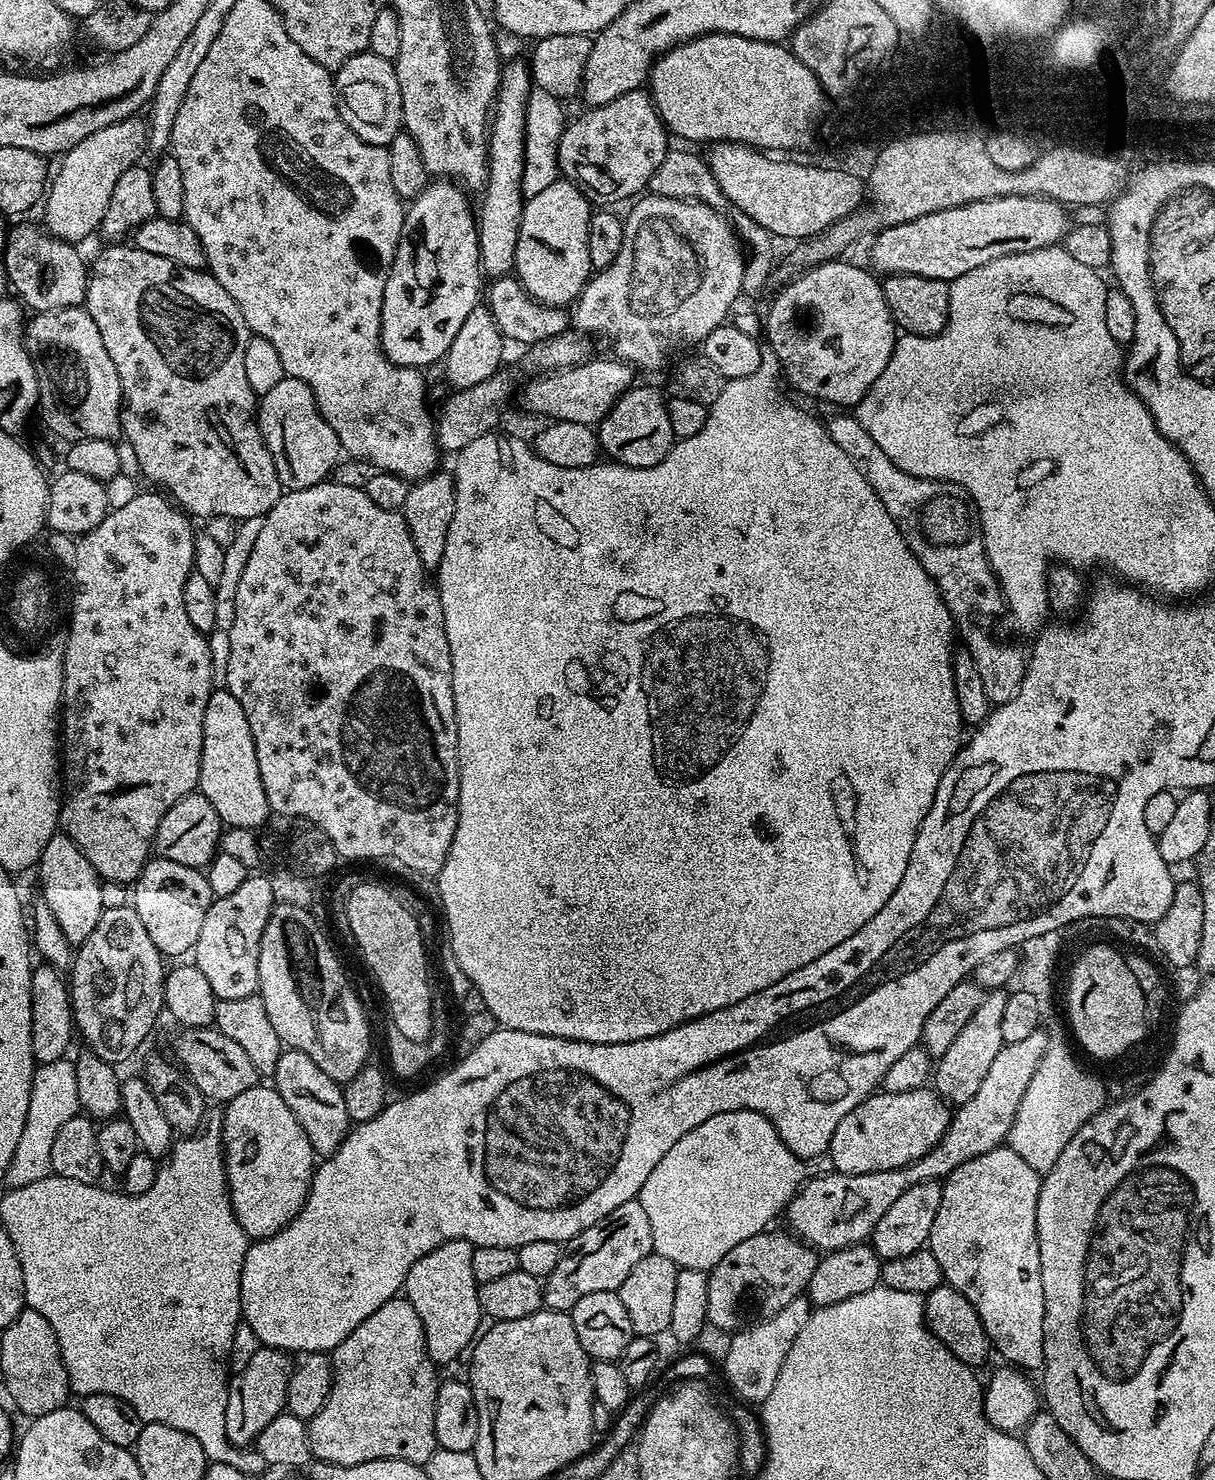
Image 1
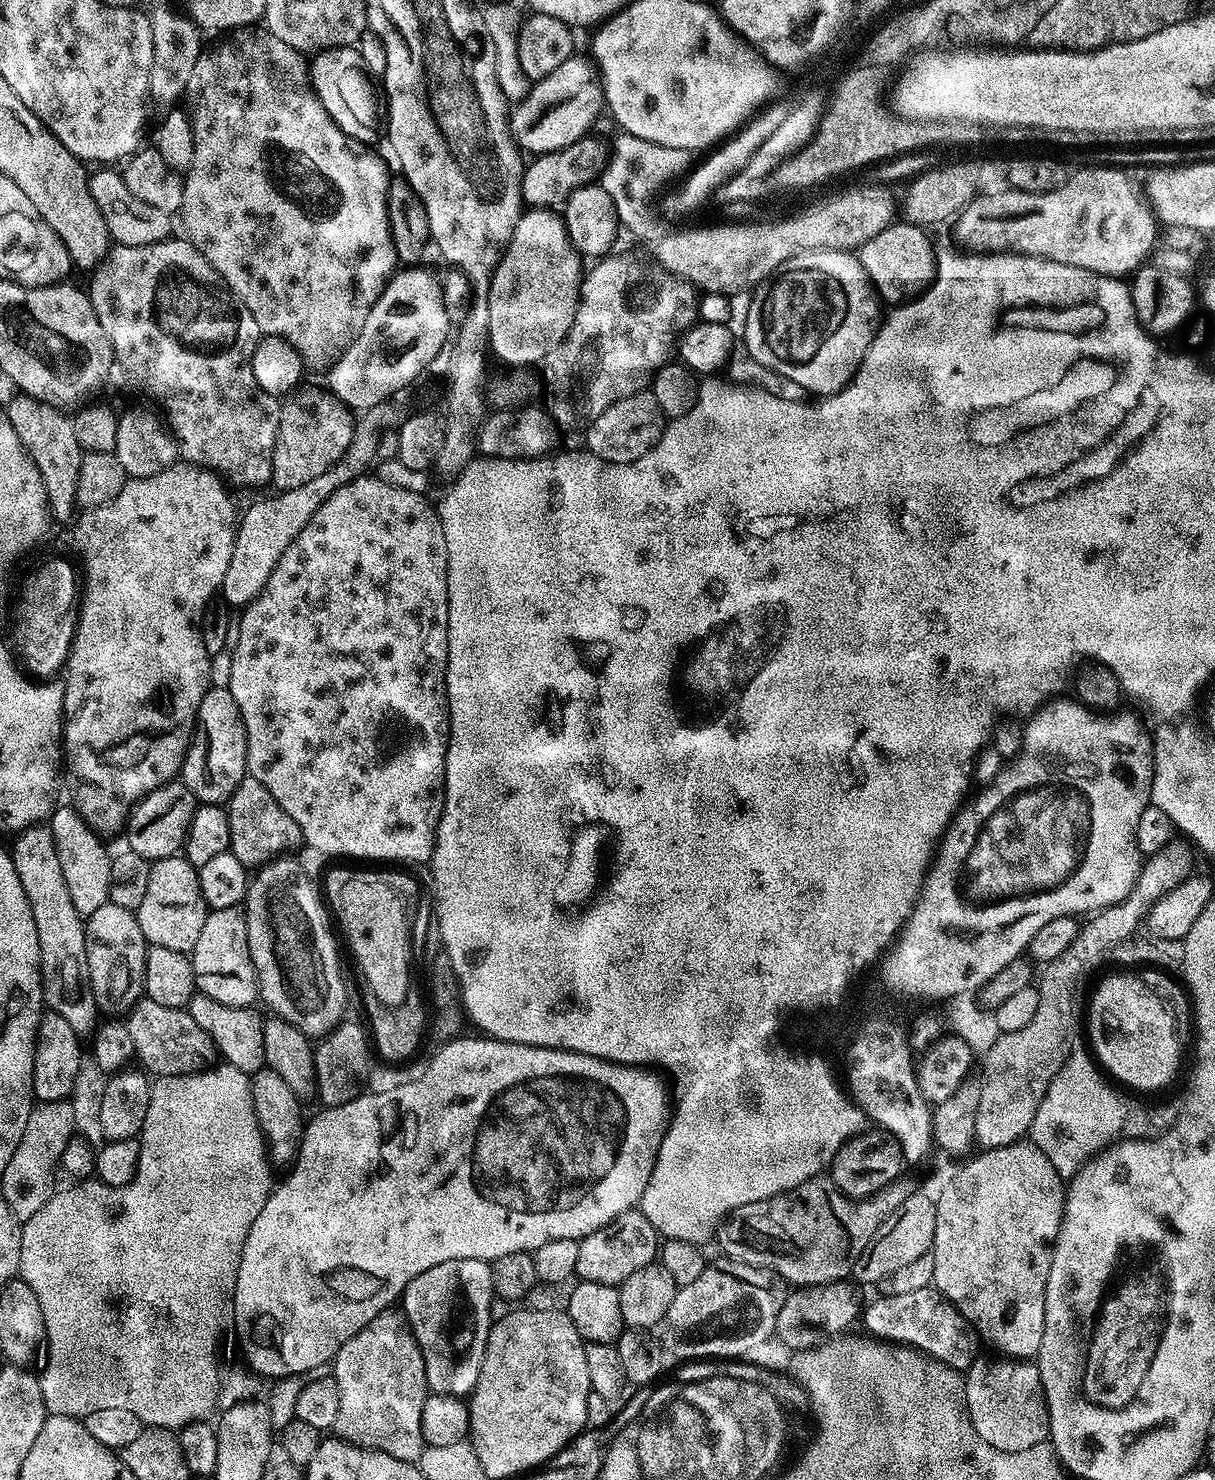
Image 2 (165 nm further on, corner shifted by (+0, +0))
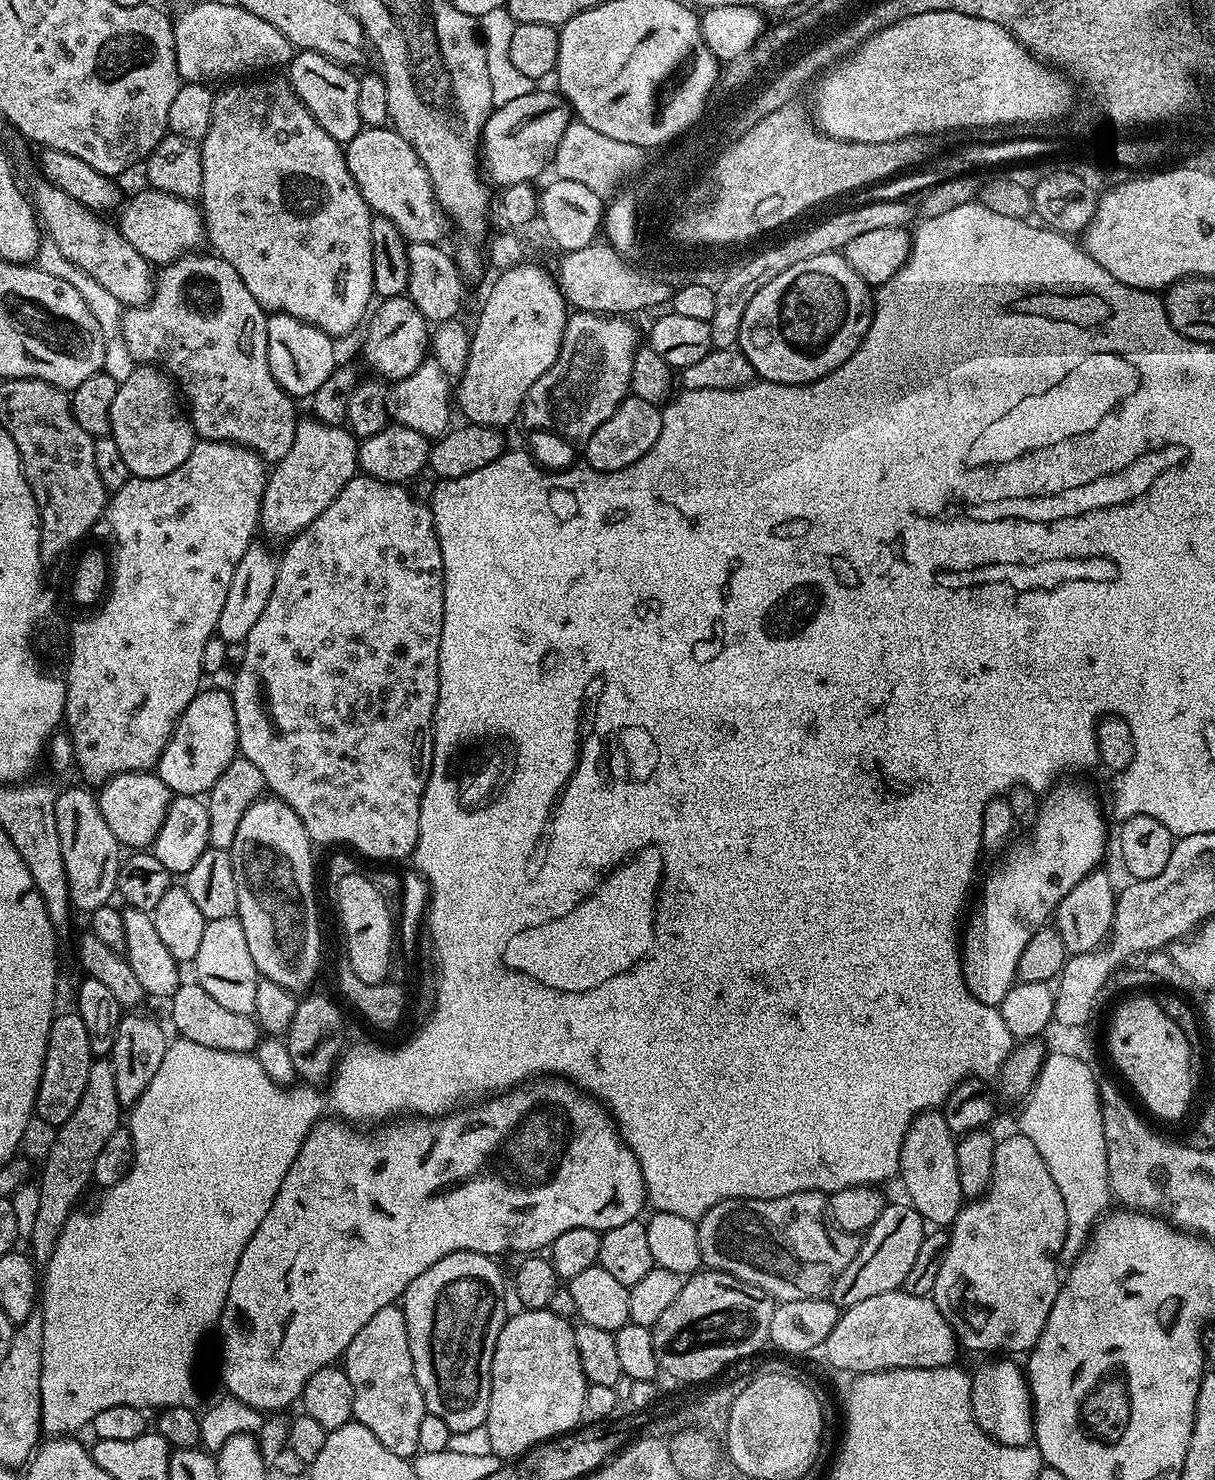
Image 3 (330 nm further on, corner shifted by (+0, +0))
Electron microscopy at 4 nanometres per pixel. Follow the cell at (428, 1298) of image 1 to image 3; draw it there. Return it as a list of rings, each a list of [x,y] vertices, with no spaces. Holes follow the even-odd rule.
[[[455,1252],[438,1262],[434,1262],[434,1266],[430,1266],[430,1270],[425,1270],[423,1274],[418,1274],[418,1278],[414,1278],[414,1282],[410,1282],[410,1286],[404,1291],[402,1297],[402,1307],[404,1309],[404,1317],[406,1318],[406,1334],[410,1342],[410,1358],[414,1362],[414,1378],[418,1378],[418,1386],[422,1390],[422,1398],[424,1399],[427,1415],[442,1418],[442,1422],[446,1422],[446,1426],[450,1426],[450,1430],[454,1434],[472,1432],[475,1428],[483,1429],[488,1422],[494,1346],[498,1342],[499,1325],[504,1322],[506,1318],[505,1313],[508,1312],[504,1276],[500,1273],[500,1268],[496,1264],[499,1263],[493,1257],[484,1256],[481,1252]]]

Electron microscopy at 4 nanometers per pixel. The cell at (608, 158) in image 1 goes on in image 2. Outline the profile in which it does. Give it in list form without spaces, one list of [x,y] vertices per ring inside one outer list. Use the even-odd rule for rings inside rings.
[[[596,134],[583,136],[578,142],[557,152],[546,152],[535,157],[536,160],[524,169],[520,194],[525,205],[532,208],[555,209],[563,205],[568,195],[582,186],[601,179],[601,173],[608,165],[609,145],[604,145]]]

